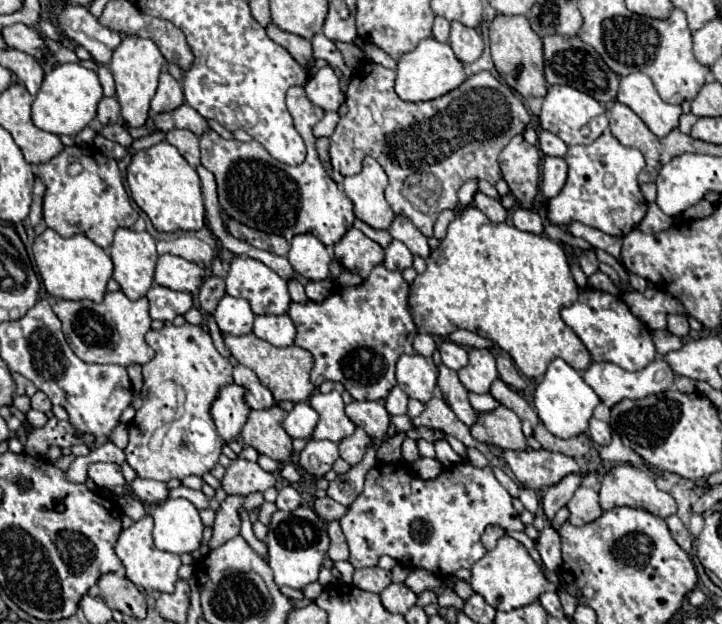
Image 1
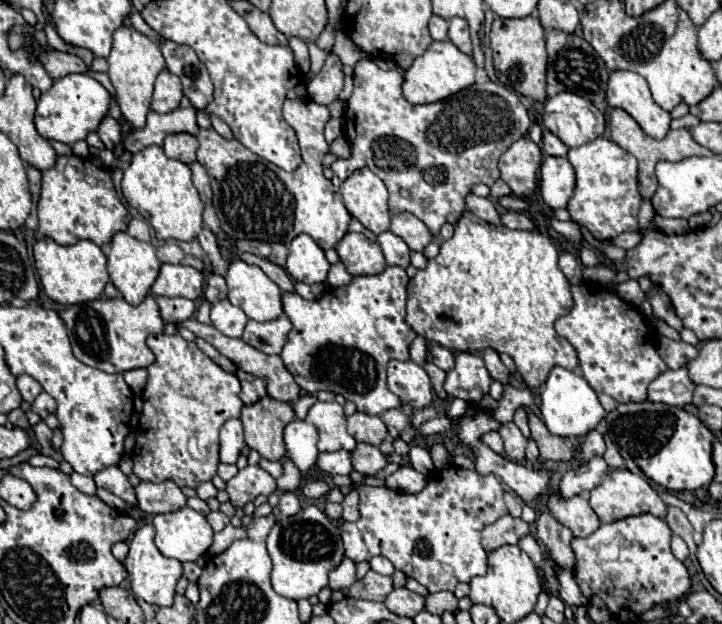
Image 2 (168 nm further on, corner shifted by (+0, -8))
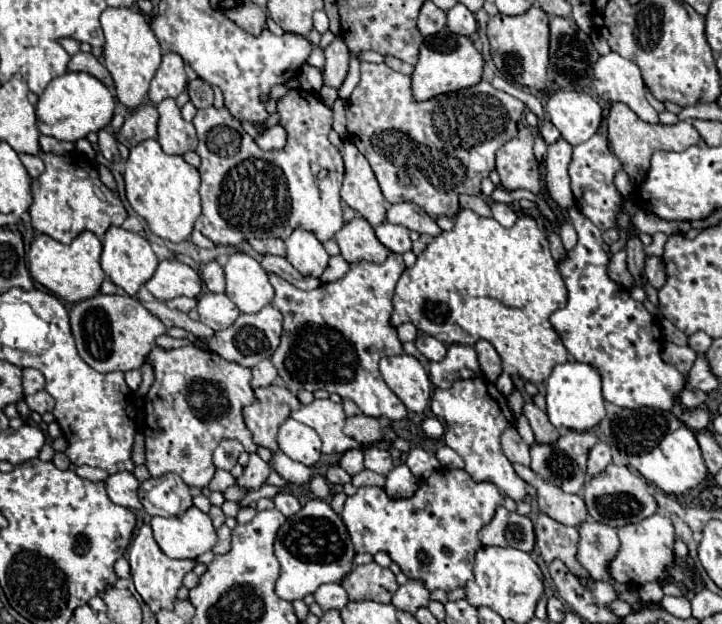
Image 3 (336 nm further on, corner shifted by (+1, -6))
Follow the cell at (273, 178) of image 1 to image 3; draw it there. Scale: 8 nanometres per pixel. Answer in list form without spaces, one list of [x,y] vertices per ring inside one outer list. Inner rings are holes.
[[[297,88],[297,90],[289,90],[277,102],[277,110],[281,116],[279,122],[285,126],[285,130],[291,130],[291,138],[287,140],[287,146],[281,152],[259,150],[255,146],[253,138],[243,130],[241,122],[231,118],[227,108],[219,108],[219,110],[213,106],[201,108],[201,110],[197,110],[197,114],[193,118],[193,124],[197,128],[197,138],[199,138],[197,154],[201,156],[199,174],[201,174],[201,204],[203,204],[203,212],[197,218],[195,228],[215,244],[237,246],[251,238],[281,238],[281,240],[285,240],[297,228],[313,232],[319,242],[327,242],[345,224],[340,196],[343,179],[323,179],[321,182],[320,179],[317,179],[320,169],[328,171],[331,177],[344,176],[342,156],[339,150],[327,140],[327,132],[331,130],[331,124],[333,124],[331,108],[327,108],[319,100],[317,94]],[[233,136],[239,136],[239,146],[229,154],[221,156],[207,146],[207,144],[225,144],[227,146],[229,142],[233,142],[231,140]]]

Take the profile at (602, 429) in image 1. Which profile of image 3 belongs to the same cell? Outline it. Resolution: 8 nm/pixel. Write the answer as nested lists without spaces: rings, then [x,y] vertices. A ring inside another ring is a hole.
[[[569,430],[567,434],[563,434],[559,438],[559,442],[551,444],[551,446],[531,446],[531,470],[537,472],[543,480],[559,486],[565,492],[577,494],[581,492],[585,480],[587,480],[587,472],[585,472],[585,464],[587,464],[587,456],[589,450],[599,442],[597,434],[593,430],[585,430],[585,432],[575,432]]]

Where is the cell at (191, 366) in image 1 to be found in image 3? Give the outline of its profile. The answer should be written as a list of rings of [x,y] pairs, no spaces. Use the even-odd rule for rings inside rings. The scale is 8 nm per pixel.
[[[193,344],[165,350],[155,346],[147,356],[147,362],[155,370],[155,382],[145,396],[145,466],[151,476],[163,476],[167,472],[179,474],[187,486],[205,488],[213,478],[213,450],[223,438],[237,438],[247,452],[255,452],[257,444],[251,440],[251,432],[245,428],[241,410],[253,402],[253,388],[249,384],[251,370],[239,364],[227,362],[213,352],[201,350]]]

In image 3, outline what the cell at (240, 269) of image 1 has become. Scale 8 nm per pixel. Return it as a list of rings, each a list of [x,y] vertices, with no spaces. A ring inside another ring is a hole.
[[[231,254],[223,266],[227,290],[225,294],[245,314],[255,314],[273,302],[275,290],[269,284],[267,272],[249,254]]]

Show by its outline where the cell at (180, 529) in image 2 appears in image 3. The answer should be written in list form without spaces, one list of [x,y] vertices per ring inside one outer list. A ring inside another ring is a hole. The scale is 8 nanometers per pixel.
[[[191,506],[183,516],[153,516],[151,528],[155,542],[169,558],[193,560],[211,550],[217,542],[211,518],[195,506]]]

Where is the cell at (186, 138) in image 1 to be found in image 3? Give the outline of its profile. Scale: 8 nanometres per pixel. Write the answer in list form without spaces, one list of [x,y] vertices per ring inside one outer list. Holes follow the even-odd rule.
[[[173,98],[163,100],[159,106],[159,136],[157,142],[161,144],[165,154],[183,156],[189,150],[197,148],[197,134],[191,122],[181,118],[181,112]]]

